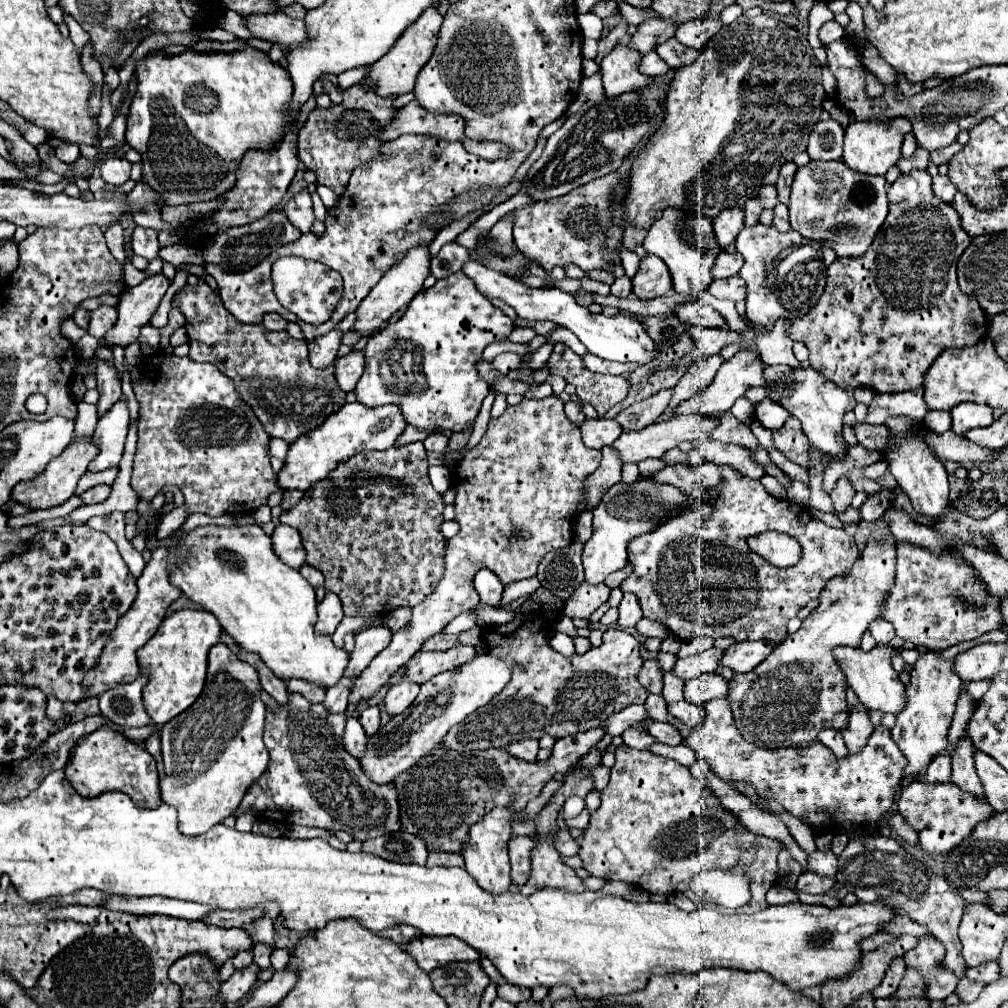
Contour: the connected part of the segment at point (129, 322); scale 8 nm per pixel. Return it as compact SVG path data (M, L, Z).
M149 276L135 288L125 288L119 302L119 320L115 326L103 336L103 346L129 346L139 338L139 330L149 324L155 314L161 298L169 288L169 280L165 276Z

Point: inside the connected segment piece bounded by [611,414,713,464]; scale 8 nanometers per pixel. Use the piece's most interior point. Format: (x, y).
(653, 442)

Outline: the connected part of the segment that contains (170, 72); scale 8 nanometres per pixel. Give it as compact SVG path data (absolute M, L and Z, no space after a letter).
M245 46L243 50L237 50L237 52L213 52L213 54L187 50L181 54L173 54L173 56L167 56L165 52L155 50L155 52L149 52L149 56L135 62L135 78L137 78L137 92L135 92L131 106L129 106L125 138L127 138L127 144L141 154L141 158L143 158L143 162L141 162L143 164L143 178L141 180L161 196L161 204L179 206L179 204L207 202L207 200L223 196L235 184L235 172L239 168L243 154L249 148L259 148L259 150L271 148L277 140L281 140L281 136L285 134L285 128L289 126L289 114L285 112L285 106L289 104L291 94L293 94L291 76L285 68L281 68L279 64L273 64L265 52L261 52L253 46Z

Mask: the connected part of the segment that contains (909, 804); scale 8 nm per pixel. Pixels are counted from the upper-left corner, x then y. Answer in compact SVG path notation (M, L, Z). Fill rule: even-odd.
M913 782L901 790L897 808L899 814L917 830L919 842L929 854L949 854L965 836L969 836L969 832L973 832L975 824L987 820L987 816L993 814L993 808L989 808L987 802L973 800L973 796L961 792L961 788L957 788L953 782L935 786Z

